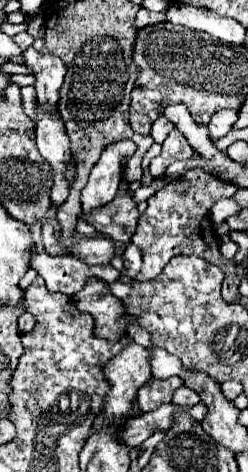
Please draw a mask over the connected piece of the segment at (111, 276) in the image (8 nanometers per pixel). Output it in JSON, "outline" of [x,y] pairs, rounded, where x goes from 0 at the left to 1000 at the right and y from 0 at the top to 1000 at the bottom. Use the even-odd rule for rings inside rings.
{"outline":[[[129,538],[121,564],[185,593],[194,614],[258,619],[290,627],[315,619],[363,585],[419,589],[427,597],[484,593],[484,576],[435,564],[355,564],[298,542],[202,542],[202,538]]]}

